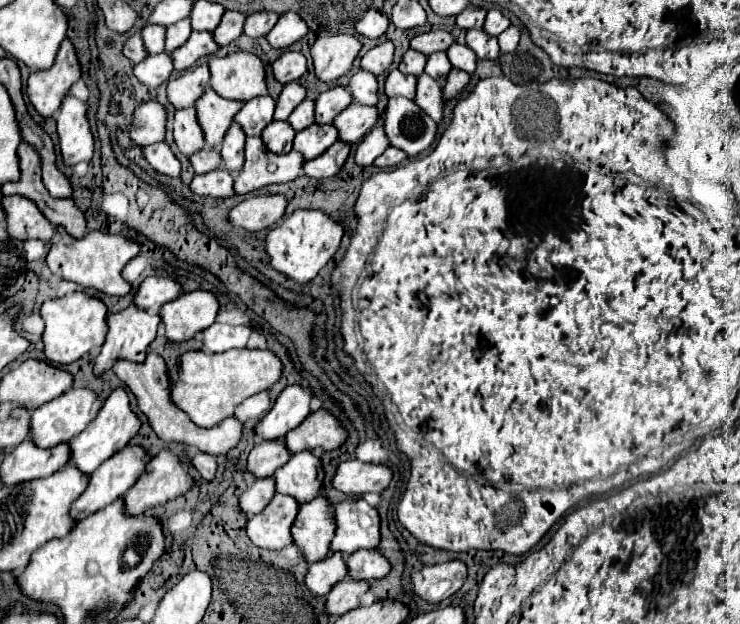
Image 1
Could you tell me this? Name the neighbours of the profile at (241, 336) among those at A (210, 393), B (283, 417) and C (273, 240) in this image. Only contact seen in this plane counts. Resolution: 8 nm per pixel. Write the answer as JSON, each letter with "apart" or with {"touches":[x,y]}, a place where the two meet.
{"A":{"touches":[221,351]},"B":"apart","C":"apart"}

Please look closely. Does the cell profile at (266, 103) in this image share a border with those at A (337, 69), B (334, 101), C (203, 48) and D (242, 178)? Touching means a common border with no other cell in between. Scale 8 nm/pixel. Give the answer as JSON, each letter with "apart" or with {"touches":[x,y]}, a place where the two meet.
{"A":"apart","B":"apart","C":"apart","D":{"touches":[253,136]}}

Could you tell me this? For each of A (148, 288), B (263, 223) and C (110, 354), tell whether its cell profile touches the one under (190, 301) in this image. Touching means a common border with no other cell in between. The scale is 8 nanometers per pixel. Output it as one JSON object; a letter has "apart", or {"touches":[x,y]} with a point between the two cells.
{"A":{"touches":[170,301]},"B":"apart","C":{"touches":[161,320]}}

